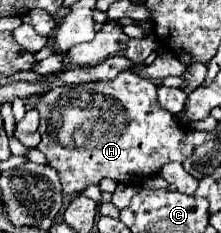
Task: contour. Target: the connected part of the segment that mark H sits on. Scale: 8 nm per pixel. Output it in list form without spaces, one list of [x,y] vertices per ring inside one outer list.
[[[130,69],[108,81],[50,89],[40,97],[36,109],[40,113],[38,131],[42,135],[42,141],[36,145],[36,149],[46,155],[46,165],[56,169],[64,195],[82,193],[86,187],[98,185],[106,177],[114,179],[116,183],[138,183],[154,177],[166,163],[182,163],[192,153],[192,147],[182,145],[186,129],[176,123],[176,117],[170,111],[160,107],[156,85],[150,79],[138,77]]]

